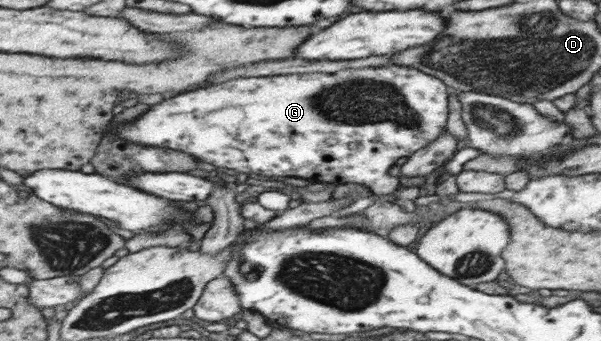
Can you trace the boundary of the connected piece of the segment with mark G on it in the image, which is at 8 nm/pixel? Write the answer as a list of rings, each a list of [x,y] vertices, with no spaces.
[[[386,65],[386,67],[362,67],[362,69],[342,69],[340,73],[304,73],[304,75],[278,75],[278,77],[242,77],[228,81],[224,85],[212,85],[198,91],[190,91],[188,95],[178,95],[174,99],[166,99],[158,105],[154,105],[148,113],[144,113],[142,119],[136,119],[130,125],[120,125],[114,133],[120,135],[126,141],[140,143],[140,145],[158,145],[158,147],[170,147],[176,151],[190,153],[206,163],[212,163],[216,167],[228,167],[242,173],[262,173],[270,177],[300,177],[316,183],[360,183],[366,185],[369,191],[375,195],[386,195],[398,188],[398,179],[386,175],[386,171],[394,165],[396,159],[408,157],[411,153],[432,143],[444,132],[446,124],[446,87],[442,81],[430,75],[424,75],[420,70],[398,67],[398,65]]]

